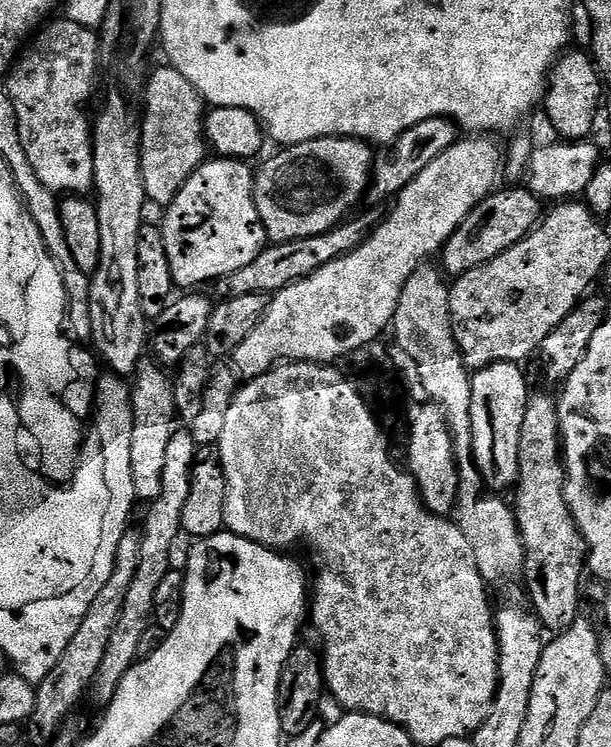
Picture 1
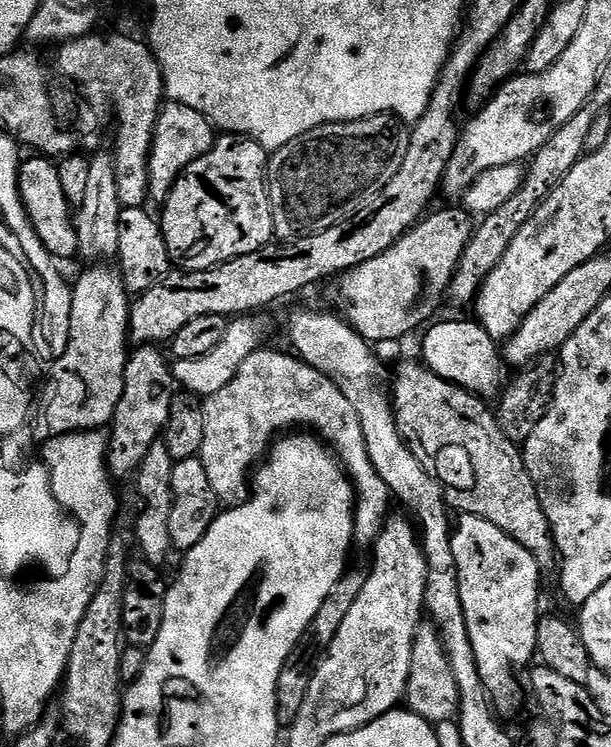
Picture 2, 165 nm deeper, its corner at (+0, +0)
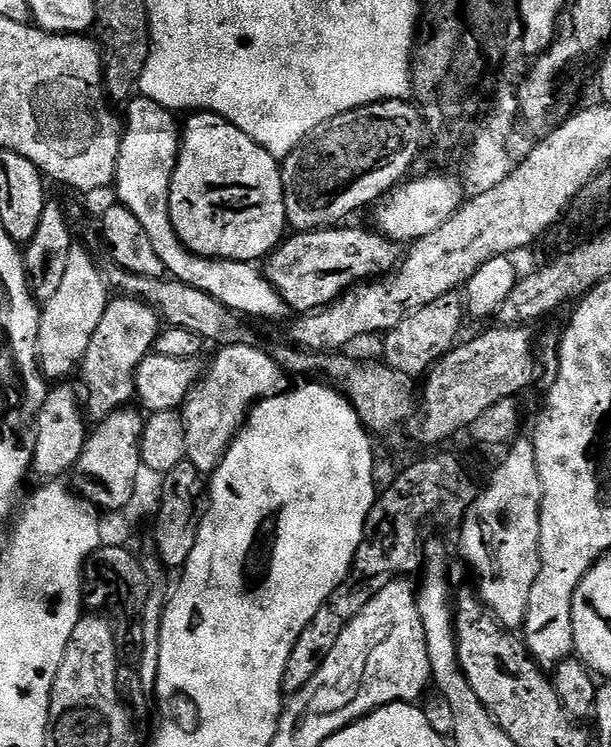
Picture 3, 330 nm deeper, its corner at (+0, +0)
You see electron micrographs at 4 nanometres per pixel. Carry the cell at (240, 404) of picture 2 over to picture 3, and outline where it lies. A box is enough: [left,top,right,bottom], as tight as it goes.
[182,344,286,474]

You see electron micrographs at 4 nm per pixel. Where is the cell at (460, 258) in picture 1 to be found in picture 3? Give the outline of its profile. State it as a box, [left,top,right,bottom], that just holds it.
[267,226,402,313]

